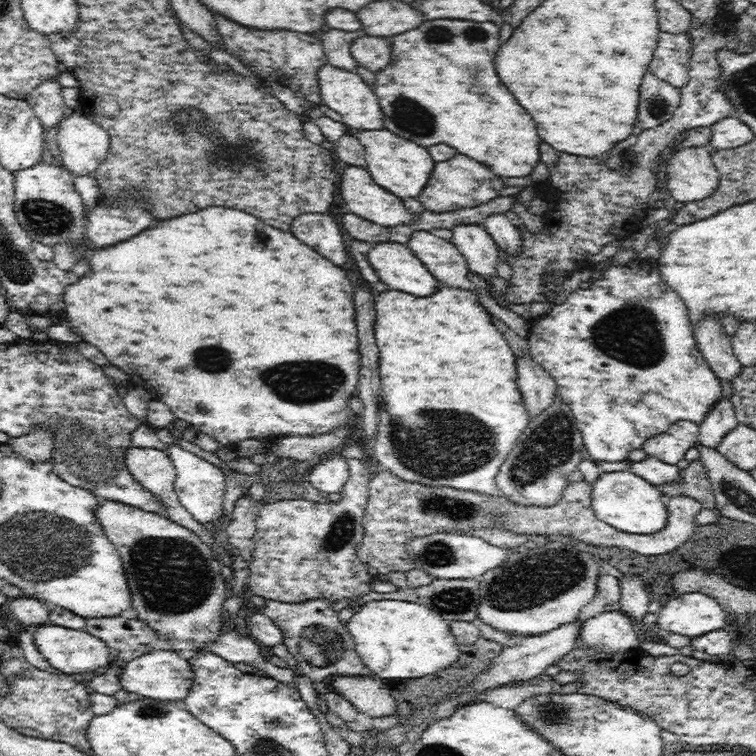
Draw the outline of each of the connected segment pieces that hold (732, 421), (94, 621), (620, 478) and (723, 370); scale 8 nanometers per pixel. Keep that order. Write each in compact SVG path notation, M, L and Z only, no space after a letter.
M722 397L699 425L698 444L718 449L724 436L740 426L732 401Z
M132 606L116 616L87 618L85 621L84 630L108 645L109 670L118 677L127 662L156 650L158 634L138 619Z
M630 469L617 472L601 472L592 488L591 507L595 515L606 524L622 532L649 535L664 528L668 511L666 498L656 485L644 480Z
M706 318L694 326L693 332L700 352L720 380L732 381L742 372L744 366L734 354L730 336L721 322Z

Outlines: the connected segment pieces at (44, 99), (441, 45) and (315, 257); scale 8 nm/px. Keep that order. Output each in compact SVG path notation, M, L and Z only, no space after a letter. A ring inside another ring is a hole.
M56 79L44 80L40 86L36 86L28 95L27 101L34 109L45 130L50 130L65 117L64 101L60 94L62 85Z
M424 20L418 28L394 36L392 62L376 74L376 82L371 85L382 115L386 116L383 127L426 148L438 142L454 146L460 154L486 164L499 177L528 176L540 160L538 128L496 74L494 56L500 48L498 36L500 28L494 22L472 20Z
M210 206L206 210L198 210L186 216L178 216L172 220L162 220L158 226L132 236L130 240L118 242L114 246L98 249L87 249L85 259L90 261L91 271L81 276L78 282L66 287L63 294L64 308L67 312L67 324L77 332L82 340L96 346L111 365L121 368L136 378L136 386L146 388L155 399L161 400L176 415L178 420L189 422L197 430L214 438L221 447L237 445L244 439L257 439L294 436L318 436L330 434L335 428L346 426L354 414L349 407L349 400L356 395L358 378L360 378L360 352L356 338L356 322L354 322L354 286L350 284L346 272L326 260L322 254L314 252L310 246L302 244L292 232L282 232L264 224L262 220L240 212L236 208L218 208ZM332 366L346 370L346 390L334 386L334 378L330 374Z

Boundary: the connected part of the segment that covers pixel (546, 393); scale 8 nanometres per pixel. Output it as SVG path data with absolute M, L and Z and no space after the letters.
M529 354L516 356L516 366L518 366L516 382L518 382L523 404L532 419L554 402L557 384L554 378L539 366Z

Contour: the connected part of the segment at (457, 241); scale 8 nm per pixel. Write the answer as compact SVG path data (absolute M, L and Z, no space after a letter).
M457 224L452 231L451 241L464 255L469 271L481 284L490 284L490 278L498 276L496 265L499 248L483 224Z

